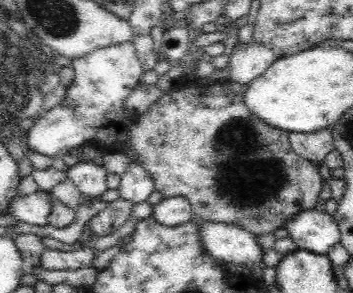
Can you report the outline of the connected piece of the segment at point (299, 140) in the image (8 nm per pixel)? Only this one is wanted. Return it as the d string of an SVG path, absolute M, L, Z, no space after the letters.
M330 127L308 134L289 133L289 141L298 156L308 159L315 165L322 163L326 155L335 149L333 131Z

